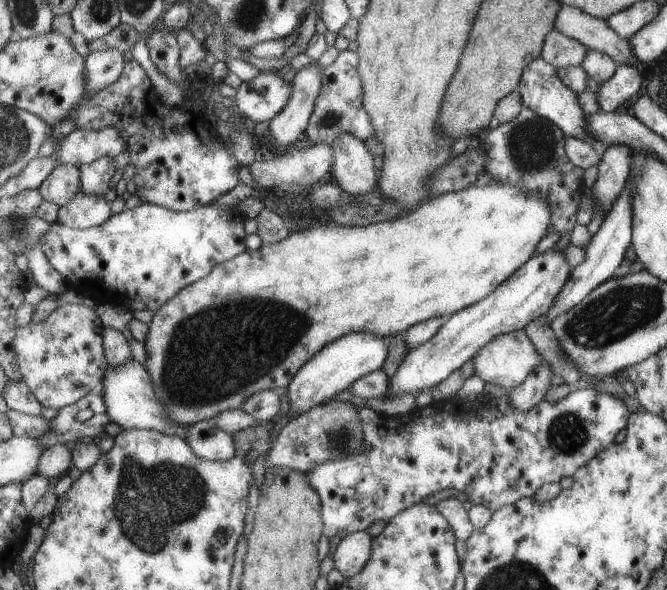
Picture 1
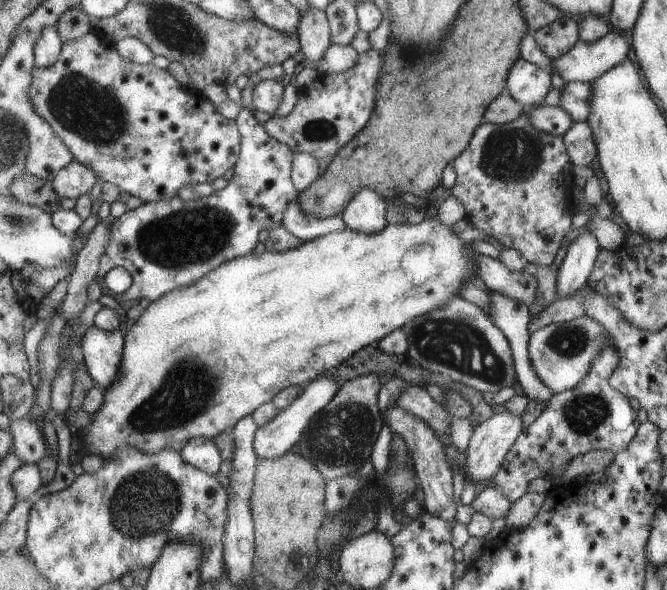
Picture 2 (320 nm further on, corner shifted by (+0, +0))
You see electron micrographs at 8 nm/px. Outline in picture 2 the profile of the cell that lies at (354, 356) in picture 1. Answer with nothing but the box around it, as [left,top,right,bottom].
[254,373,339,460]

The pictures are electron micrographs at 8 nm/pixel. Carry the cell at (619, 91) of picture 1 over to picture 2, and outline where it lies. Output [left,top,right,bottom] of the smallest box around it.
[558,82,590,123]

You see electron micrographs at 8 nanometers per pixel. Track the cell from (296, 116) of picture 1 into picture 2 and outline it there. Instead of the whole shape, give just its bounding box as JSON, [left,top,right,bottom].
[298,8,331,68]

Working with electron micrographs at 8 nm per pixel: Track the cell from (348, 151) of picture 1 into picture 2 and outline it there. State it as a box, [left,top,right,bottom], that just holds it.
[340,188,387,234]

